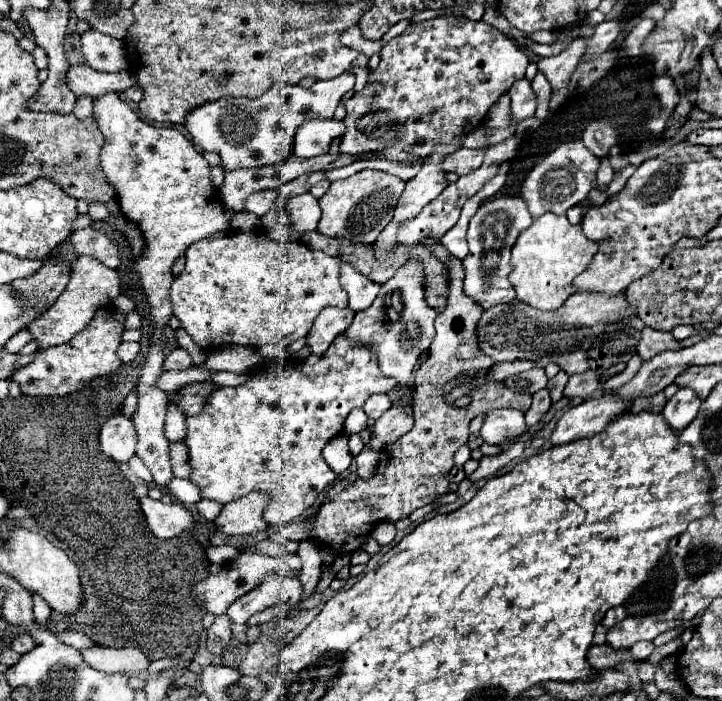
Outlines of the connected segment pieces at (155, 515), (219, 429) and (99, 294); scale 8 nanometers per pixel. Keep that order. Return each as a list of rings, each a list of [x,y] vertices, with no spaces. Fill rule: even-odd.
[[[142,498],[140,502],[142,502],[144,516],[148,520],[148,526],[158,538],[174,538],[184,532],[198,538],[194,528],[194,516],[184,506],[176,502],[164,504],[152,498]]]
[[[338,334],[338,336],[334,338],[332,346],[328,346],[328,350],[326,350],[326,352],[320,356],[320,360],[318,360],[316,364],[312,364],[312,366],[306,364],[306,362],[264,364],[264,366],[262,366],[256,374],[252,374],[250,380],[246,380],[244,384],[234,386],[234,388],[224,388],[224,386],[220,386],[220,388],[212,390],[212,398],[208,398],[208,402],[204,404],[202,414],[192,416],[192,418],[186,418],[186,428],[188,428],[188,432],[186,432],[186,446],[188,446],[188,450],[190,450],[190,466],[192,466],[190,482],[194,482],[194,484],[200,488],[202,498],[216,500],[216,502],[220,502],[220,504],[228,504],[228,502],[232,502],[232,500],[236,500],[236,498],[248,494],[248,492],[254,492],[254,490],[264,492],[264,494],[270,496],[268,506],[264,508],[264,520],[266,520],[266,524],[274,524],[274,526],[282,528],[282,526],[290,524],[294,518],[306,514],[306,510],[308,510],[310,506],[314,506],[316,498],[338,478],[338,474],[334,474],[334,470],[324,462],[322,450],[324,450],[324,446],[326,446],[334,436],[338,436],[338,434],[344,432],[344,420],[346,420],[346,416],[348,416],[354,408],[364,406],[364,402],[370,398],[370,394],[390,392],[390,390],[394,390],[394,388],[396,388],[396,380],[386,378],[386,376],[382,374],[382,370],[378,368],[378,358],[376,358],[376,354],[372,354],[366,346],[360,346],[358,342],[348,342],[346,334]]]
[[[88,256],[74,258],[68,286],[64,288],[60,298],[34,320],[34,326],[30,326],[30,332],[36,338],[38,348],[44,350],[68,342],[76,332],[80,332],[92,320],[96,308],[114,302],[118,294],[120,294],[120,278],[116,270],[104,266],[102,262],[96,262],[96,258],[88,258]]]

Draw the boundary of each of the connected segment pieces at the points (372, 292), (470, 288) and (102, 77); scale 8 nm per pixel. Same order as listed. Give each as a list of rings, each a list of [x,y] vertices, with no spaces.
[[[342,262],[340,268],[340,282],[342,288],[348,292],[350,298],[350,308],[354,312],[360,312],[368,306],[372,306],[372,302],[376,300],[378,292],[380,292],[380,284],[370,282],[368,278],[364,278],[360,272],[354,270],[354,266],[350,266],[348,262]]]
[[[502,196],[488,200],[470,218],[470,226],[468,226],[470,254],[462,260],[466,272],[464,294],[470,296],[474,302],[478,302],[482,310],[488,310],[502,302],[512,302],[516,298],[516,290],[512,282],[508,282],[508,274],[512,272],[510,250],[516,244],[520,232],[526,230],[530,224],[532,224],[532,216],[528,212],[528,206],[518,196]]]
[[[76,64],[70,66],[66,84],[76,96],[98,98],[106,92],[123,92],[136,86],[136,74],[128,70],[122,70],[120,74],[108,74],[108,72],[96,72],[86,64]]]

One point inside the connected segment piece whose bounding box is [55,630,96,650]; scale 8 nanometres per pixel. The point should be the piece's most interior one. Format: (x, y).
(76, 639)

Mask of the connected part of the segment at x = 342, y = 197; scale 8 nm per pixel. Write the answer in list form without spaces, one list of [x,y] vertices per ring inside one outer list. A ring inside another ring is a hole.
[[[362,170],[346,180],[332,182],[330,190],[318,200],[322,208],[322,220],[318,232],[332,238],[344,238],[356,244],[374,244],[384,226],[392,220],[398,198],[404,190],[404,182],[386,172]]]

